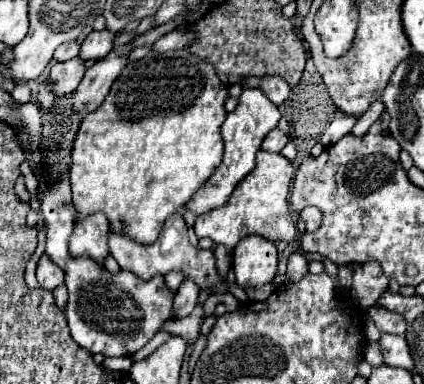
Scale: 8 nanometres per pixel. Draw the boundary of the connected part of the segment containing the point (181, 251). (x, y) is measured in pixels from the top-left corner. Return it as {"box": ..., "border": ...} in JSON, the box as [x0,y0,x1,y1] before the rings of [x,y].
{"box":[109,213,225,293],"border":[[[173,213],[165,219],[165,225],[159,233],[159,239],[151,245],[141,245],[141,243],[135,243],[133,239],[129,239],[123,233],[109,231],[109,251],[111,251],[111,255],[115,257],[115,261],[119,263],[121,269],[135,271],[135,275],[139,275],[141,279],[151,279],[153,275],[167,275],[169,271],[177,269],[177,271],[183,271],[185,277],[193,277],[197,281],[197,285],[201,285],[201,289],[207,287],[207,285],[215,285],[215,293],[225,291],[225,287],[219,279],[219,273],[215,269],[213,251],[199,249],[199,247],[191,245],[187,225],[185,225],[181,213]]]}

